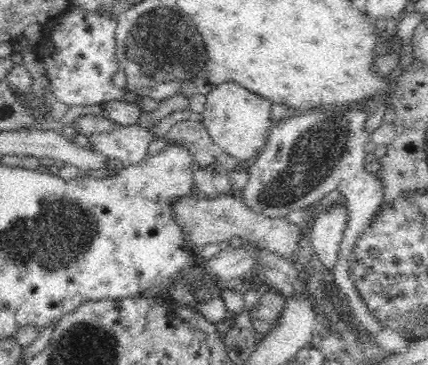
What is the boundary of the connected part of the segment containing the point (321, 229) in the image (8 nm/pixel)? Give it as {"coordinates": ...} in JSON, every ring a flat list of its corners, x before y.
{"coordinates":[[335,203,328,210,323,209,313,222,311,247,319,261,331,270,336,264,344,231,349,223,348,208]]}

